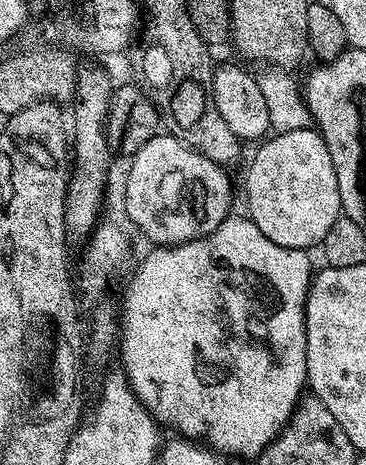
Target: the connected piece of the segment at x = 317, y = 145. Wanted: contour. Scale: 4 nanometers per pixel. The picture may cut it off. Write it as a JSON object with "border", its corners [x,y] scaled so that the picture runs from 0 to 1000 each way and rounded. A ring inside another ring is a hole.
{"border":[[[861,275],[784,280],[768,288],[746,286],[730,301],[713,303],[697,323],[699,333],[667,383],[667,426],[678,432],[675,467],[705,486],[705,499],[716,499],[727,516],[743,516],[770,533],[850,540],[852,529],[872,531],[891,499],[902,499],[902,490],[913,490],[918,475],[934,467],[923,383],[902,344],[902,327],[891,318],[891,301]]]}

